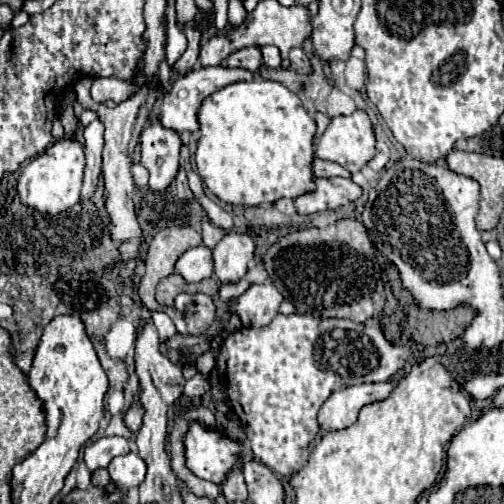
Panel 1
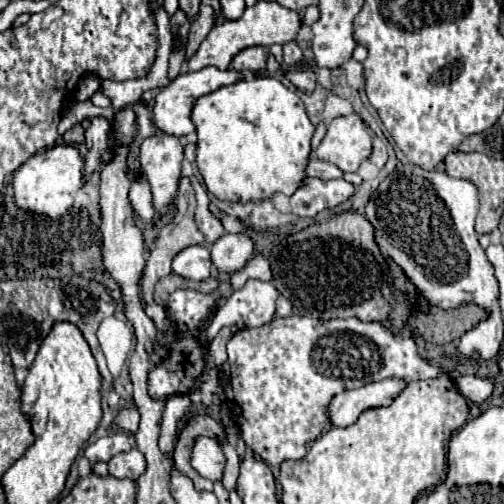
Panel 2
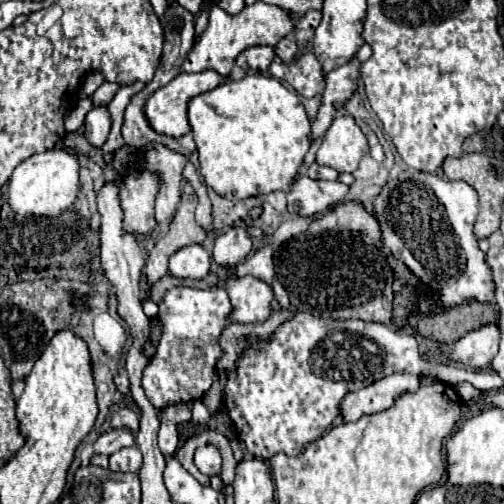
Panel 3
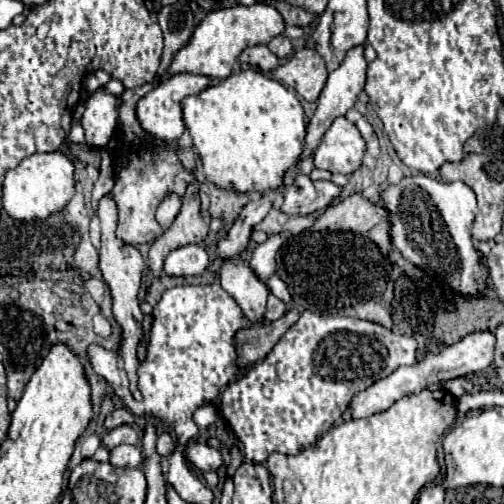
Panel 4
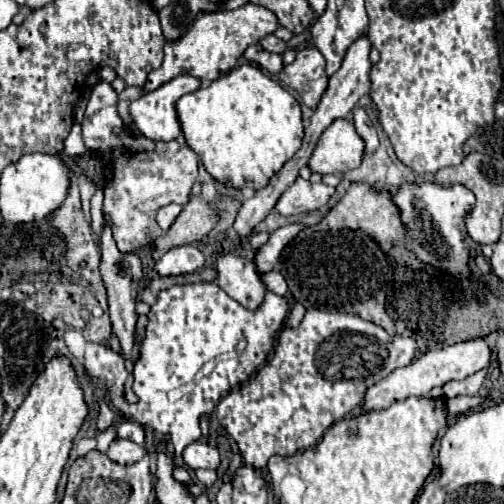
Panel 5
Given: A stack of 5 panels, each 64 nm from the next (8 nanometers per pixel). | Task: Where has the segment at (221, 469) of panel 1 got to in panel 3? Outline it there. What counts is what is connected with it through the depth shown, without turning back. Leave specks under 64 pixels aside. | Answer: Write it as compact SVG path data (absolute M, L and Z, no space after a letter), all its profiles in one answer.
M202 446L202 448L196 448L196 454L194 454L194 464L198 466L198 470L206 476L218 476L220 474L220 466L222 466L222 458L220 458L220 452L214 448L214 446Z

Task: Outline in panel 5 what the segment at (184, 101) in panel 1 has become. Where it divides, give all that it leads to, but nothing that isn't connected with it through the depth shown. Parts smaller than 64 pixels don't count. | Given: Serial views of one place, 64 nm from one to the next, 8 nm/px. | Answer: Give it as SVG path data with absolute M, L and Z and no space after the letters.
M176 76L168 84L142 94L130 104L132 126L150 140L170 142L180 136L180 122L176 116L176 100L188 92L200 88L200 80L194 76Z

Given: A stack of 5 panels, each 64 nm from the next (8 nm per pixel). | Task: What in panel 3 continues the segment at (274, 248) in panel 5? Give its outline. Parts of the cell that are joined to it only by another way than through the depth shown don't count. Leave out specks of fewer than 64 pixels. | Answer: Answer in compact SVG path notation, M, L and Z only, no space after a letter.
M262 246L262 248L258 248L252 256L248 256L244 262L240 262L240 264L236 266L236 274L238 274L238 276L252 274L252 276L264 280L266 284L270 284L272 278L274 278L272 254L274 254L274 248L272 248L272 246Z

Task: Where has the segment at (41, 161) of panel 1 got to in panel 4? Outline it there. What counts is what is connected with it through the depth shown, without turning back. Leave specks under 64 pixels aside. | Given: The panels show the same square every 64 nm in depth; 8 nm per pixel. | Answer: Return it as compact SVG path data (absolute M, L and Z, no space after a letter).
M60 152L32 154L24 158L16 168L8 170L2 184L2 208L14 220L48 218L60 212L74 194L74 164Z

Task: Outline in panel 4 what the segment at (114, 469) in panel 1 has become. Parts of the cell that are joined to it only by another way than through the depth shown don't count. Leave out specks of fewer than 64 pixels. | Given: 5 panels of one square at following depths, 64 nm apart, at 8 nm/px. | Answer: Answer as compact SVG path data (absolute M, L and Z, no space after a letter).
M120 444L110 450L110 464L112 466L122 466L122 468L136 468L142 462L142 450L140 446L132 444Z

